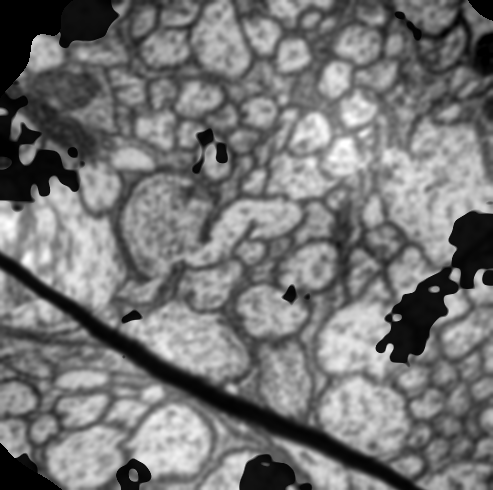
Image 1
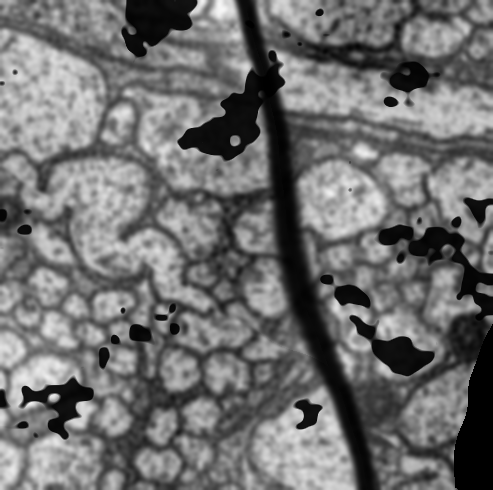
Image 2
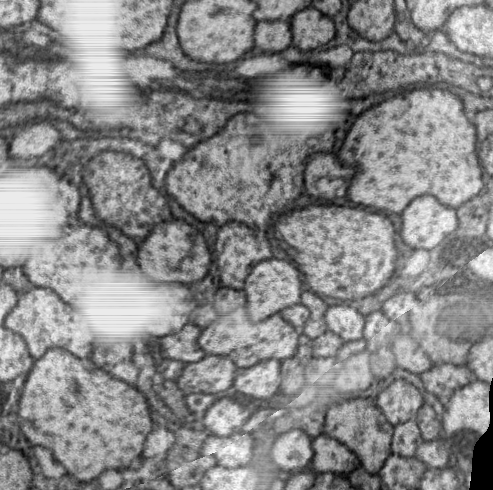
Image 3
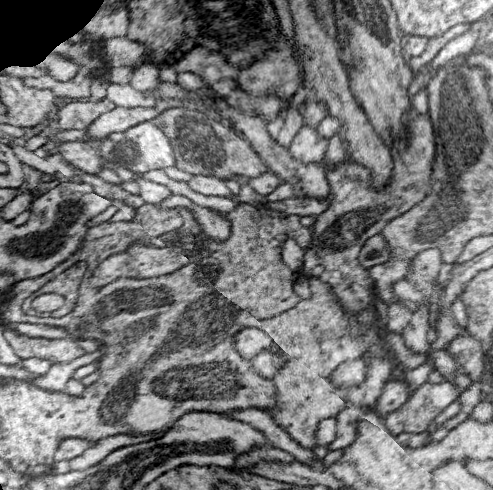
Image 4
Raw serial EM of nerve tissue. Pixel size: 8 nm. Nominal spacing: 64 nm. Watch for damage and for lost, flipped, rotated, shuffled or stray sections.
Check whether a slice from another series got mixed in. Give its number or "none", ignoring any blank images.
4

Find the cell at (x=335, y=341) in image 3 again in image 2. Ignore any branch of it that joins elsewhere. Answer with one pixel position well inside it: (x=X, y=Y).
(x=123, y=332)

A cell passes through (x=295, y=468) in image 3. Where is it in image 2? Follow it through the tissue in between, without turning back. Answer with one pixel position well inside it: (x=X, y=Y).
(x=114, y=420)

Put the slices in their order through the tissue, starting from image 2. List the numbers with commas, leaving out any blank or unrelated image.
2, 1, 3

